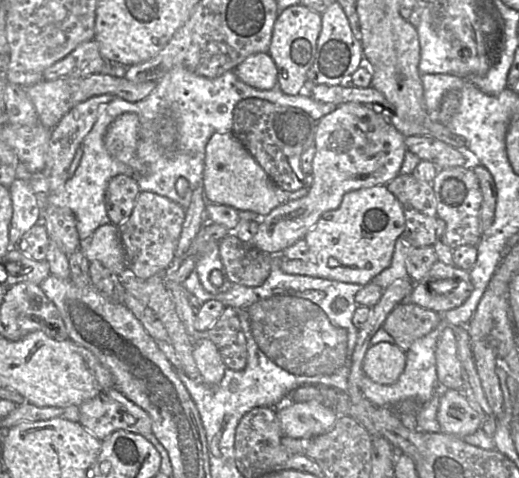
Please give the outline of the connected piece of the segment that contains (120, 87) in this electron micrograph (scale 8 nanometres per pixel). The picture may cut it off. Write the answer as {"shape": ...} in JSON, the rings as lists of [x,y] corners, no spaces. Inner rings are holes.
{"shape":[[[93,74],[83,78],[58,78],[53,81],[41,81],[26,88],[26,92],[35,107],[40,122],[52,130],[70,110],[92,97],[109,94],[134,103],[146,98],[156,85],[156,81],[132,83],[125,78]]]}

